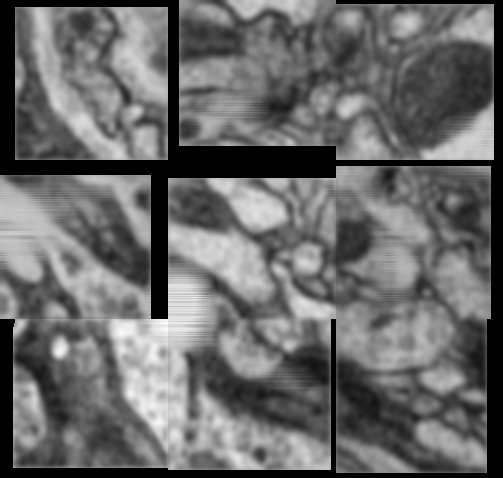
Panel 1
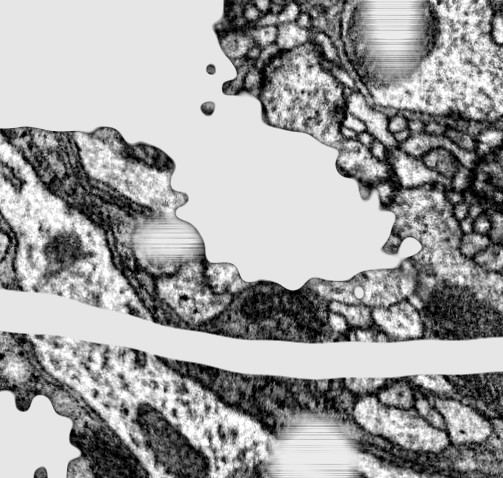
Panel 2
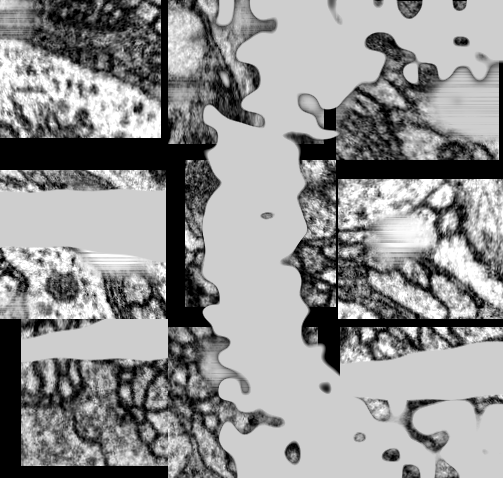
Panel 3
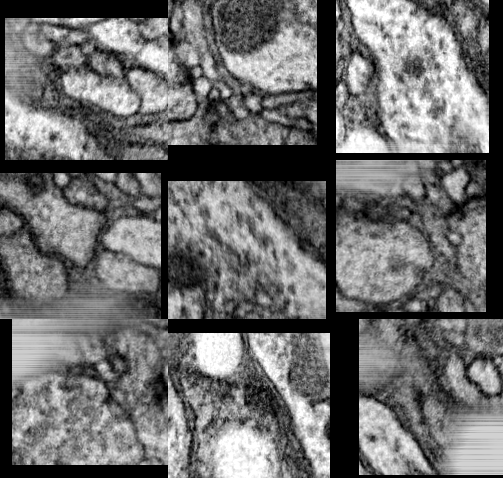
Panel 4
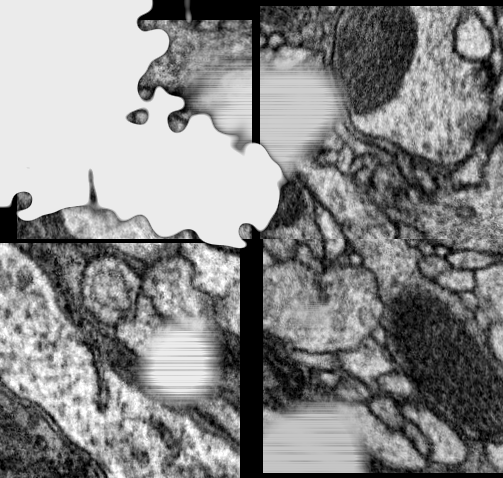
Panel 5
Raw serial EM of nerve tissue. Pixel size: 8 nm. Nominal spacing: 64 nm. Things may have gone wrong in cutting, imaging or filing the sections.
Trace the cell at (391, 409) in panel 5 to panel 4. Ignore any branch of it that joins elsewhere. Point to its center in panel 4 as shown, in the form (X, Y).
(66, 56)

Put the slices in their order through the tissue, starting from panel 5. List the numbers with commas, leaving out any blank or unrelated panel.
5, 1, 2, 3, 4

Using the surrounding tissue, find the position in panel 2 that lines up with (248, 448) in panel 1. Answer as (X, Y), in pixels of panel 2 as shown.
(199, 426)

